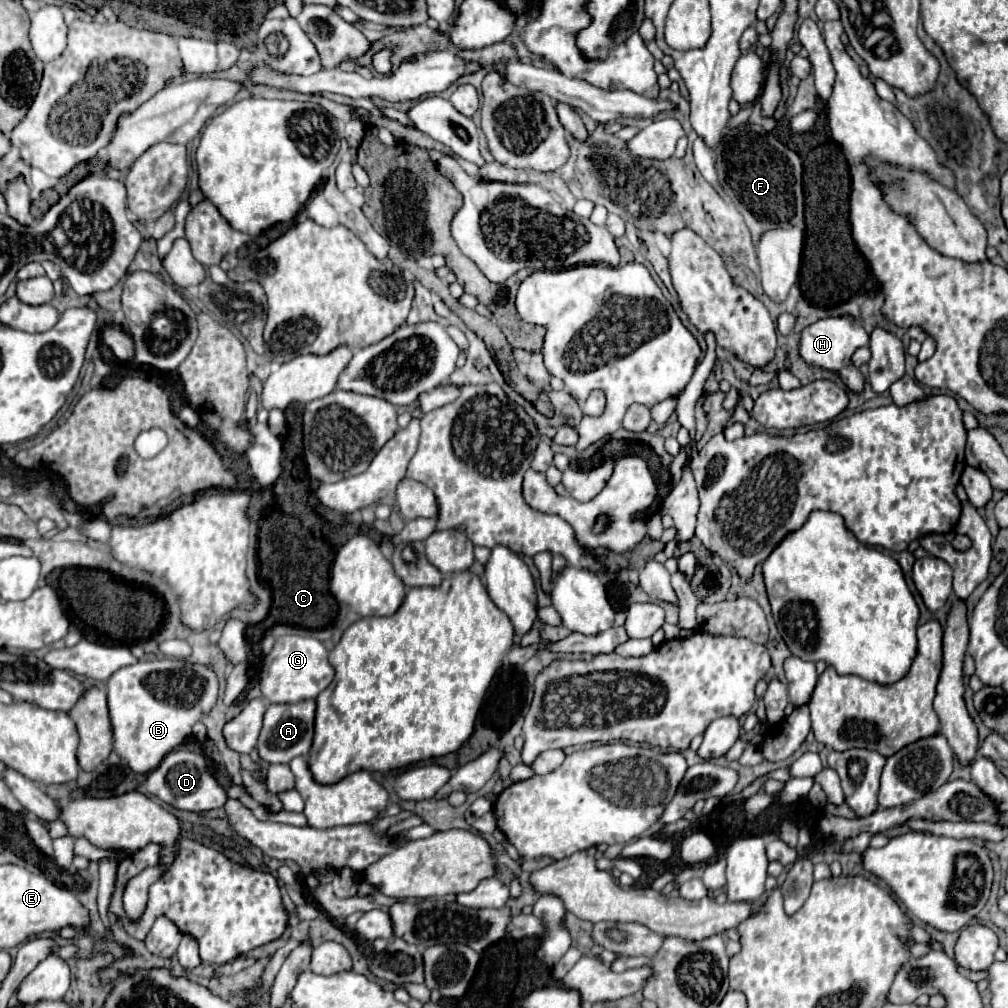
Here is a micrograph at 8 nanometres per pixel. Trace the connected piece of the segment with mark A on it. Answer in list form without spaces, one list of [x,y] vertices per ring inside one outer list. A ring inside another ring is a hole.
[[[302,700],[296,704],[270,704],[264,716],[264,728],[258,738],[260,758],[272,764],[290,762],[294,756],[308,756],[314,738],[316,700]]]

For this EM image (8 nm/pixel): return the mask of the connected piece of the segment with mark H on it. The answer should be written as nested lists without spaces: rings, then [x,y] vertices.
[[[838,316],[838,318],[824,318],[818,320],[810,326],[806,326],[800,334],[800,358],[810,364],[810,366],[818,366],[830,372],[836,372],[840,376],[840,380],[854,392],[860,392],[864,388],[864,376],[862,372],[852,364],[852,354],[866,346],[870,342],[866,330],[862,328],[862,324],[850,316]]]

